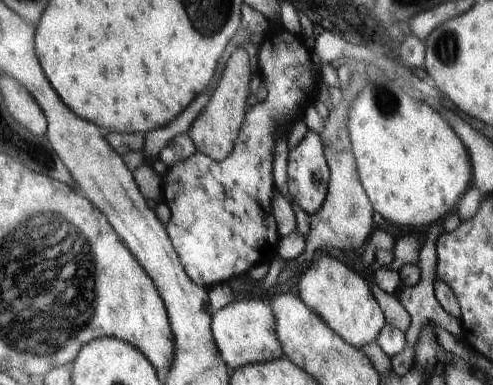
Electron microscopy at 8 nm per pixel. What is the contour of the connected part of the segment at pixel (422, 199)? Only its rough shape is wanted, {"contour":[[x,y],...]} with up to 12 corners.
{"contour":[[396,79],[347,131],[393,225],[431,226],[473,185],[466,147]]}

